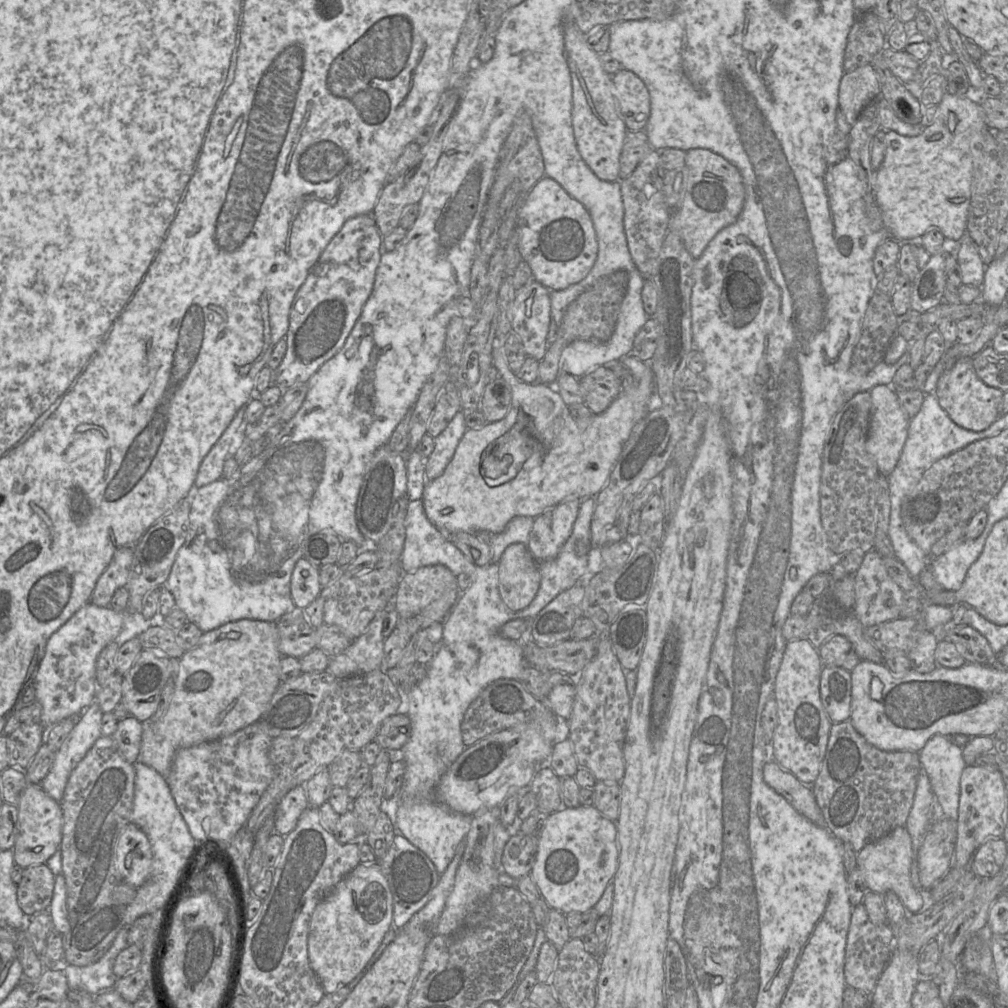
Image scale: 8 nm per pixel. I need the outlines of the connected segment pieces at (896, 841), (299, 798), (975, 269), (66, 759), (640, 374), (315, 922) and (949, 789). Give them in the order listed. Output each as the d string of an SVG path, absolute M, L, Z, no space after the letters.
M905 826L896 827L882 838L865 845L857 852L856 860L857 867L863 872L869 891L881 895L893 891L898 895L906 909L912 913L921 910L924 900L920 891L916 890L911 882L912 842Z
M304 786L290 790L278 803L274 811L275 833L286 836L296 826L302 813L309 807Z
M967 233L959 240L955 256L962 273L962 283L973 287L982 287L986 266L979 255L977 246Z
M97 699L83 711L75 727L55 753L49 773L39 784L59 804L71 772L102 736L103 714Z
M495 346L492 350L492 365L511 387L509 412L497 422L467 429L443 474L427 481L422 501L430 522L445 534L459 531L498 534L516 516L536 518L563 502L594 498L606 485L632 429L653 406L655 379L649 362L643 362L632 354L619 361L631 371L634 385L625 392L621 391L604 412L594 414L587 426L580 428L556 389L540 382L526 384L519 380L509 368L503 346Z
M379 861L360 863L316 905L309 925L308 959L326 994L347 986L364 969L392 927L392 922L393 898Z
M937 734L926 742L918 755L940 811L944 816L957 820L960 778L966 766L962 747Z

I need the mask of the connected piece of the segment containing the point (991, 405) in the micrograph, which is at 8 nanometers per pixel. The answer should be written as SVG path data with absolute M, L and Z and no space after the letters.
M973 357L959 359L939 377L934 391L939 405L958 426L980 432L990 427L1000 416L1004 392L986 385L976 374Z

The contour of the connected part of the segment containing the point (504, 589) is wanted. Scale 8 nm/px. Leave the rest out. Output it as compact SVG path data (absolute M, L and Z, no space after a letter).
M510 544L498 563L498 590L511 611L526 608L540 586L538 563L525 544Z

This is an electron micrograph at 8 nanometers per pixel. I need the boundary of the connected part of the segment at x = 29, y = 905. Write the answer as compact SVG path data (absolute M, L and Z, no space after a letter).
M46 863L24 869L17 888L17 902L26 916L49 911L55 885L55 875Z

